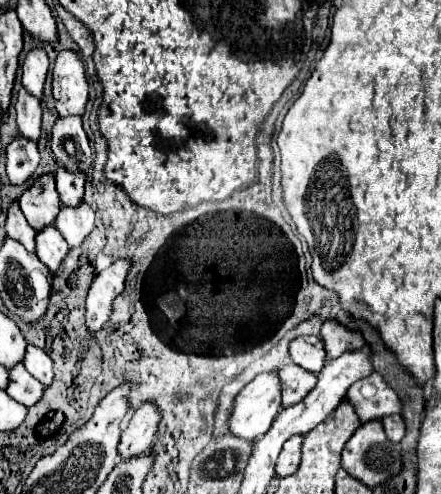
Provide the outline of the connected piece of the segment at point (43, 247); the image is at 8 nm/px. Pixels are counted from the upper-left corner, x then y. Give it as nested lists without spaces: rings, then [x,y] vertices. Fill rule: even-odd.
[[[45,226],[43,230],[37,230],[35,254],[43,264],[47,264],[47,268],[51,268],[51,272],[59,268],[67,252],[69,252],[69,246],[65,244],[65,238],[55,226]]]

